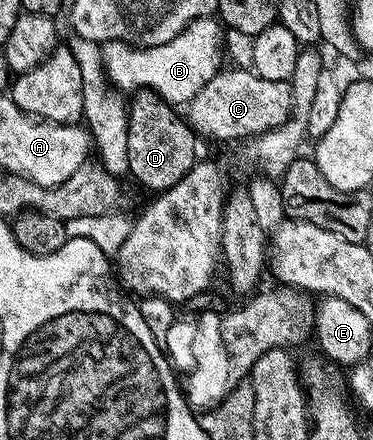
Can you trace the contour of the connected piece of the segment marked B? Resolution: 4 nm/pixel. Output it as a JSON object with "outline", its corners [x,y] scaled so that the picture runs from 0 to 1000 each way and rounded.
{"outline":[[[558,39],[517,48],[475,84],[418,107],[367,107],[308,93],[308,116],[273,116],[287,177],[322,209],[362,211],[391,202],[429,216],[445,234],[499,239],[592,159],[587,141],[598,134],[595,68],[601,64],[584,41]]]}

